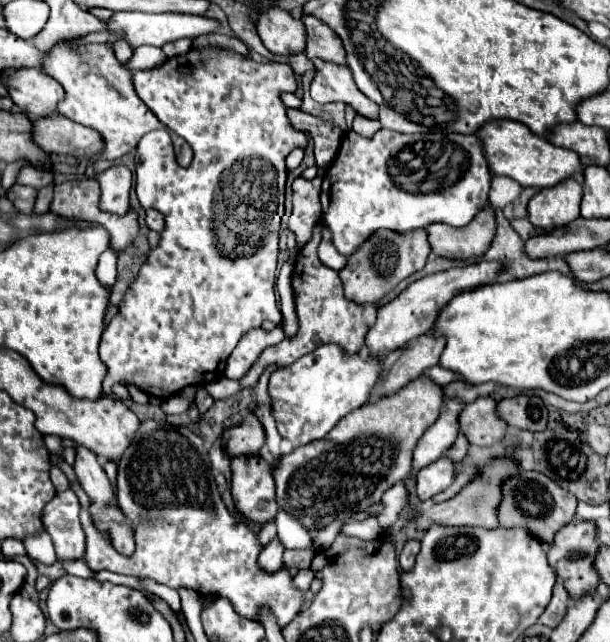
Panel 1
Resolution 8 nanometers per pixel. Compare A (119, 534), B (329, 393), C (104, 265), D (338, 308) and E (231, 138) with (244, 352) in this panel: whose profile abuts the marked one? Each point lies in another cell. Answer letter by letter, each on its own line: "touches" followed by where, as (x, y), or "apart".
A: apart
B: apart
C: apart
D: touches (255, 361)
E: touches (235, 347)

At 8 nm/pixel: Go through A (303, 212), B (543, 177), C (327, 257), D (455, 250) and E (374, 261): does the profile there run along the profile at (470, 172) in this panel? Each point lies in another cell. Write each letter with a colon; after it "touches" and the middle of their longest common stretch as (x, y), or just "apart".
A: touches (319, 198)
B: touches (485, 153)
C: touches (333, 243)
D: touches (456, 226)
E: touches (384, 228)

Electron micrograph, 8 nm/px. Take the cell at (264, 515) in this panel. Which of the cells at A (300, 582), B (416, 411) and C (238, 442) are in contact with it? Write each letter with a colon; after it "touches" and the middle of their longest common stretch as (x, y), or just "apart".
A: apart
B: touches (275, 488)
C: touches (244, 455)

